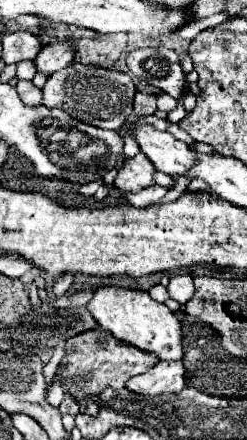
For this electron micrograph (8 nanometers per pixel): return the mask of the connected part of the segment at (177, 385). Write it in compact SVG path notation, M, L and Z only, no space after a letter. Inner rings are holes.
M159 361L149 373L131 377L125 385L129 391L139 395L161 395L167 391L179 393L185 387L185 369L181 361Z

